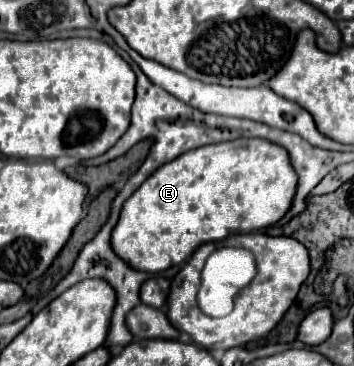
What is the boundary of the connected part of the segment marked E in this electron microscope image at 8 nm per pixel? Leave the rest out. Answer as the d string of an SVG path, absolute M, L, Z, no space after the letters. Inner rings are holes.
M242 138L190 150L160 166L124 202L112 234L114 252L130 268L148 274L180 266L206 242L278 222L290 208L296 182L286 150L268 140Z

